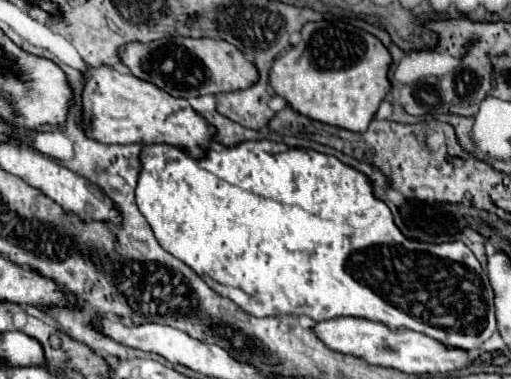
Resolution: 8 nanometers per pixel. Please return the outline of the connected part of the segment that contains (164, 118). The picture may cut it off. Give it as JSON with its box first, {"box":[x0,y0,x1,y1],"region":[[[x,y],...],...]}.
{"box":[82,66,214,156],"region":[[[90,66],[84,74],[82,90],[82,130],[102,144],[172,144],[182,146],[190,156],[202,156],[214,128],[192,110],[184,98],[174,98],[154,84],[146,84],[130,74],[120,74],[108,66]]]}

